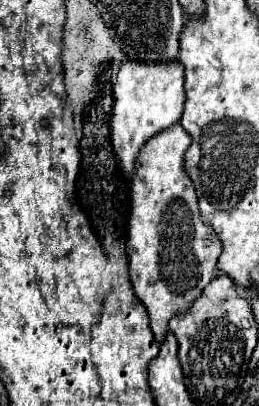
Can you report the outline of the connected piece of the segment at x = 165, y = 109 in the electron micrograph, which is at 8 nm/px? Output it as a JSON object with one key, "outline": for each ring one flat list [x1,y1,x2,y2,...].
{"outline":[[175,59,169,65,147,65,141,61,123,61,117,73,117,81,113,85,113,93,115,93,115,103,113,103,113,111,111,111,111,145,113,145,113,153,119,161,119,167,123,171,123,175,127,177,127,181,131,181,133,173,135,173,135,161,139,155,139,149,143,149,143,145,155,137,155,133,161,133,163,129,179,123,181,113,183,113,183,103,185,103,185,91,183,91,183,65]]}

